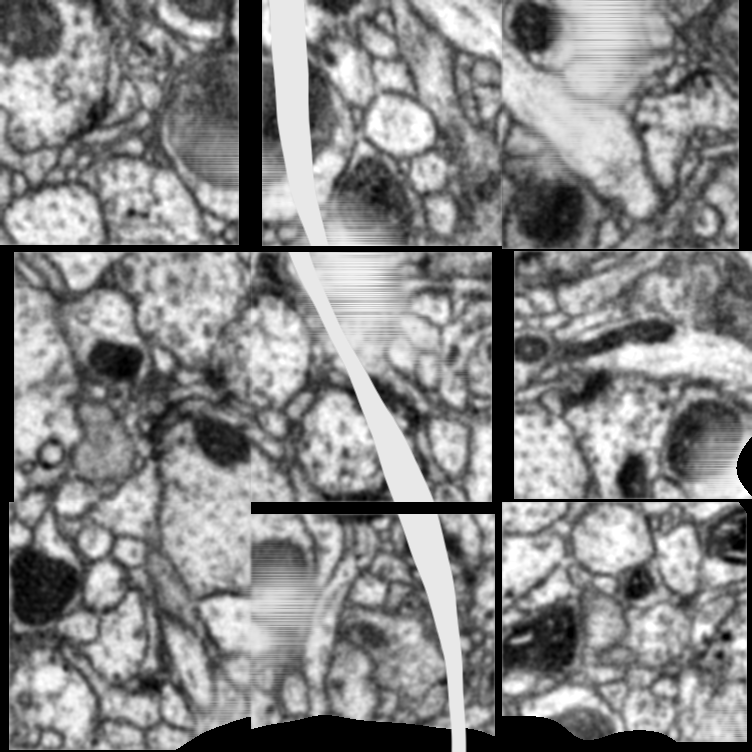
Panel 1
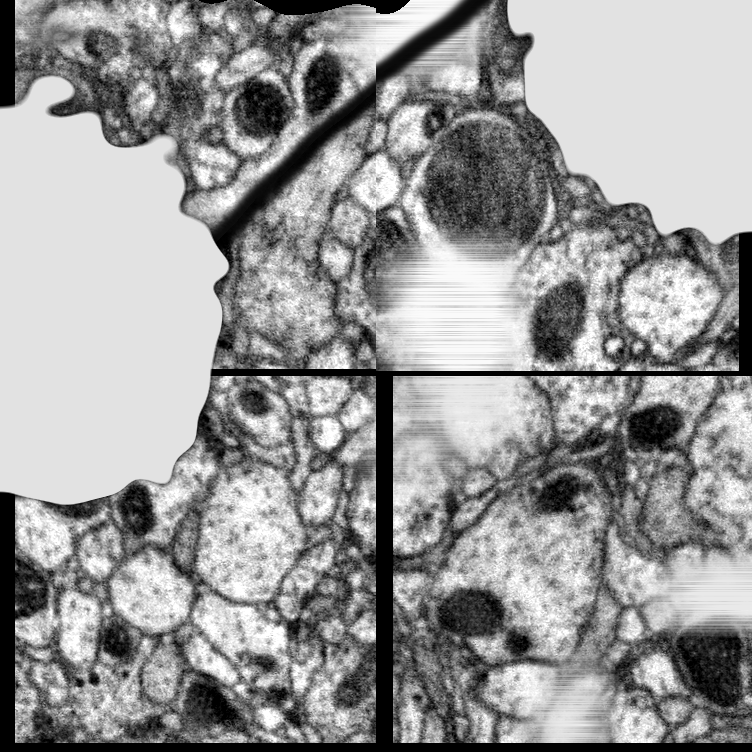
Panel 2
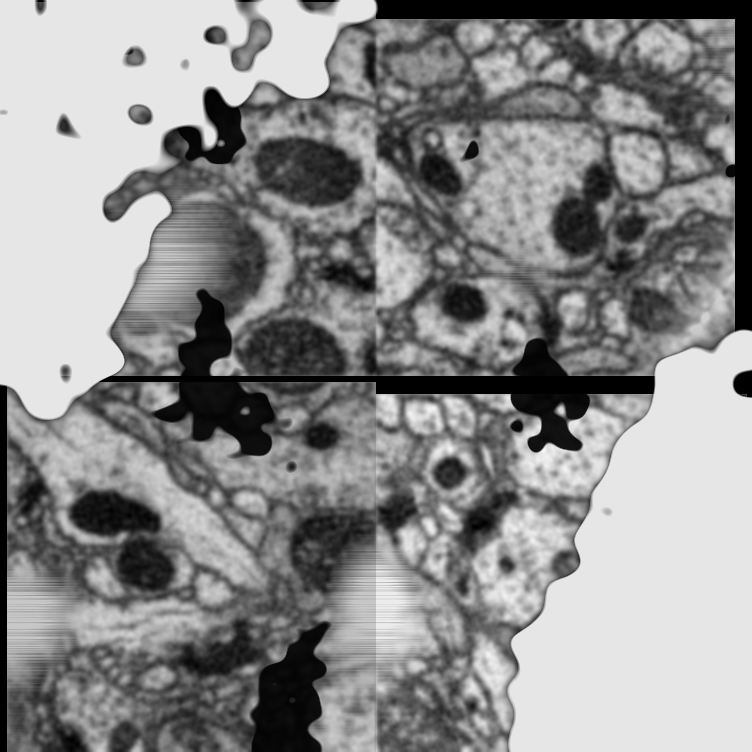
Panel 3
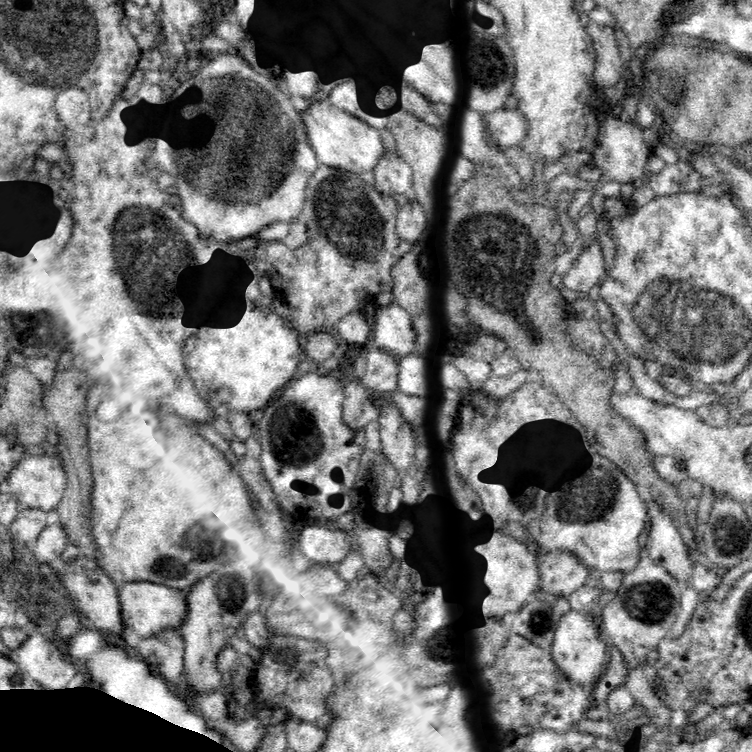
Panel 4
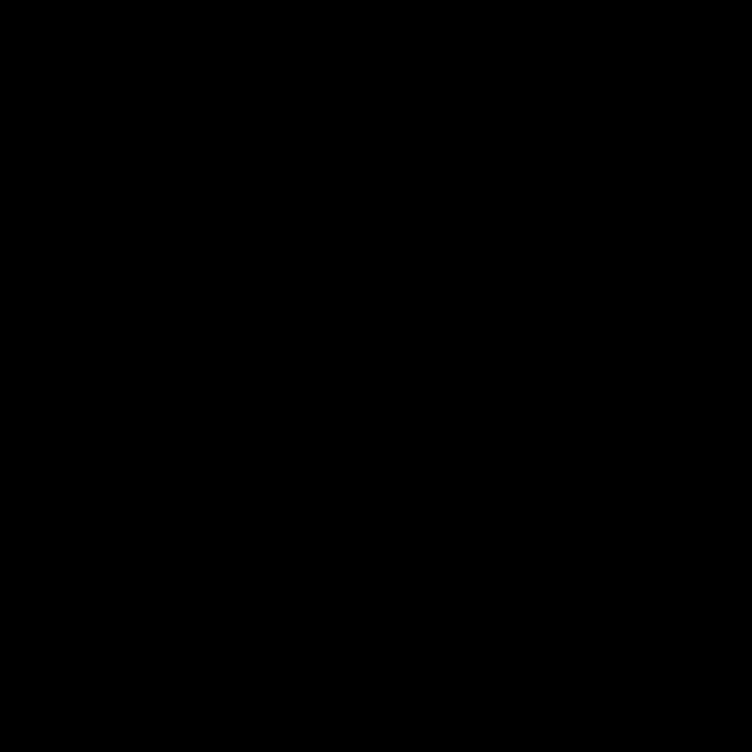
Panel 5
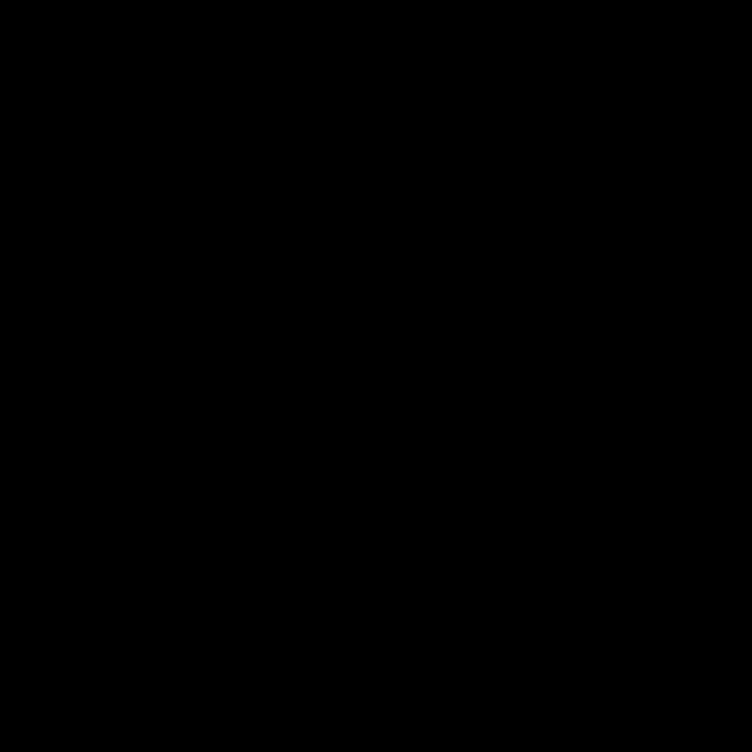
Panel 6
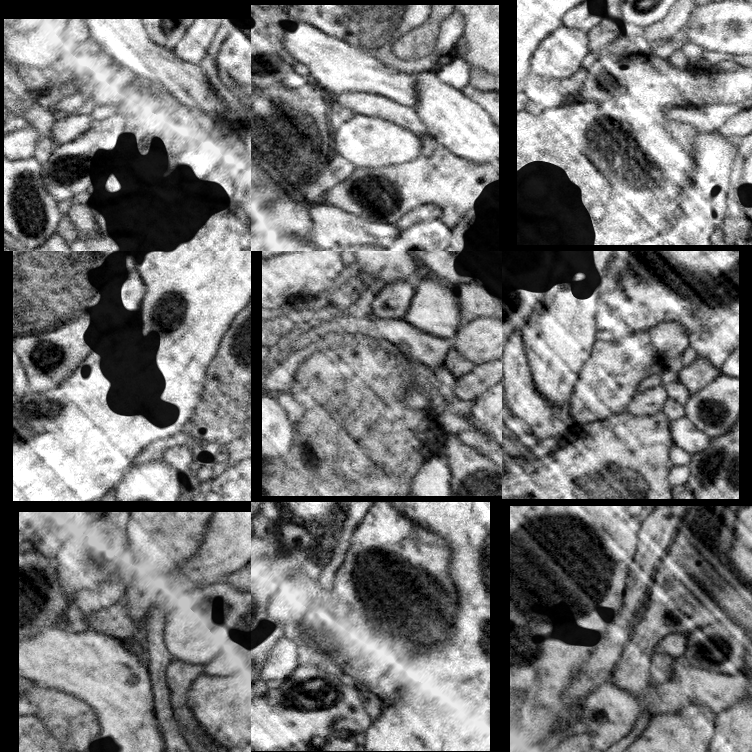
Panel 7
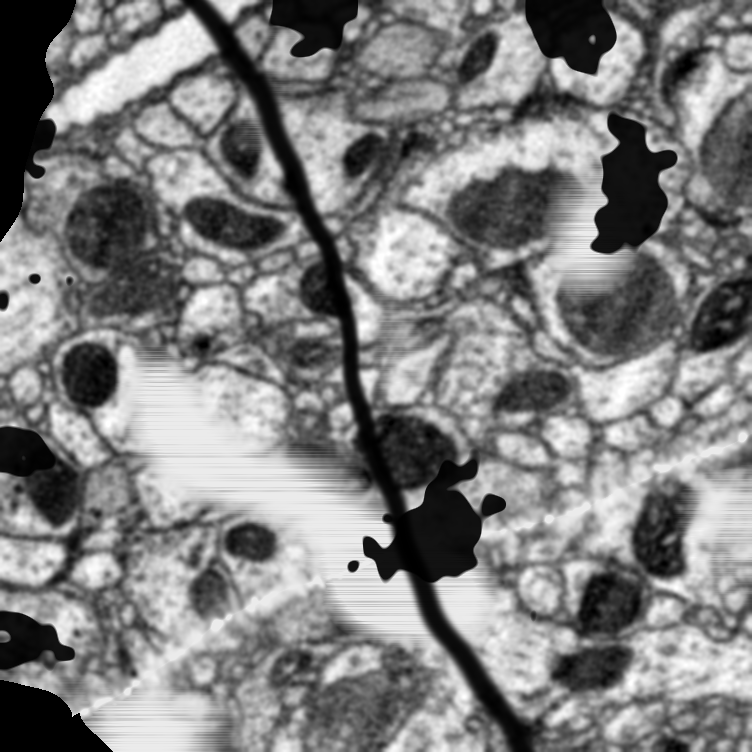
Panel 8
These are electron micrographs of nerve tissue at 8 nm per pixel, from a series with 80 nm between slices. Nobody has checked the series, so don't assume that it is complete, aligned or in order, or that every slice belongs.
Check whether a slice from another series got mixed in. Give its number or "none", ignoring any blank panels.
7

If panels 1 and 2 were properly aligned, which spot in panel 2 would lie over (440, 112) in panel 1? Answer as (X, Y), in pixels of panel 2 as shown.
(333, 169)

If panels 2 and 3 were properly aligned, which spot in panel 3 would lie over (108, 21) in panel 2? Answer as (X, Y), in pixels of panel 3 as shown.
(104, 729)

